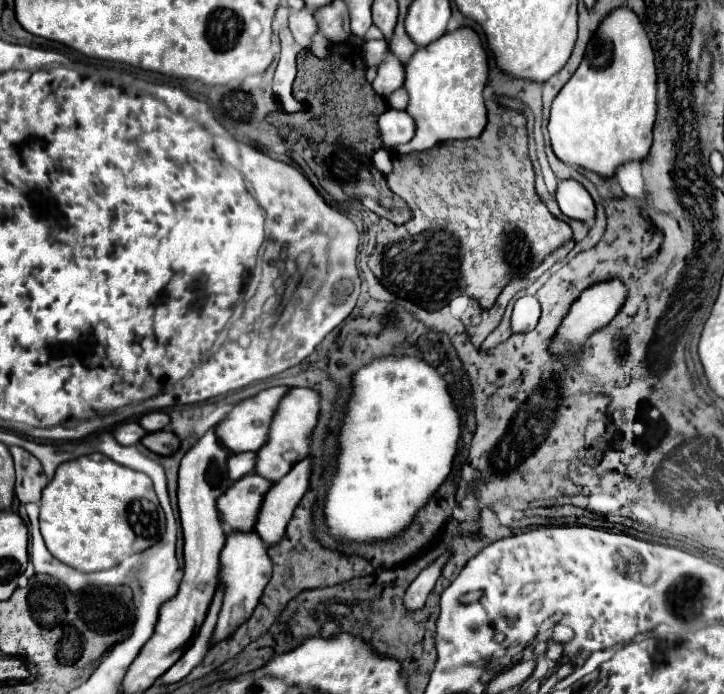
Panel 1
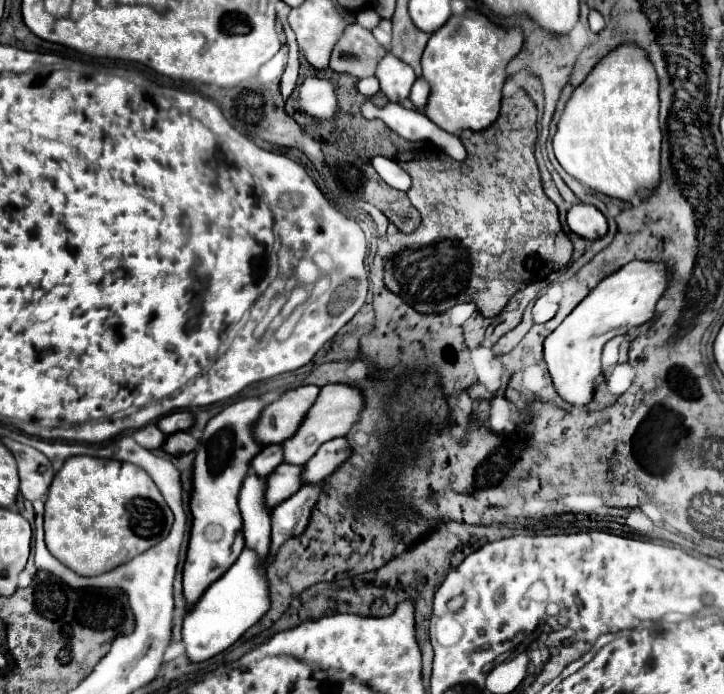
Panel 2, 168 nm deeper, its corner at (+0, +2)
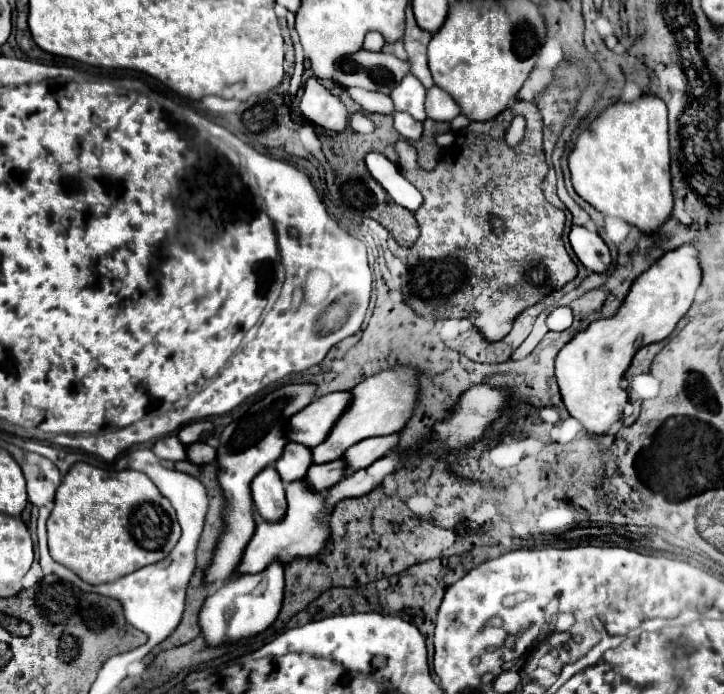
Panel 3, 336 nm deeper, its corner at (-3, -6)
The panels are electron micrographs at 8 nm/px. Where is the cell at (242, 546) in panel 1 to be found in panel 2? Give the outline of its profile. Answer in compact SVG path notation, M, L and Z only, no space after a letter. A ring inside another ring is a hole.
M249 472L239 490L239 510L243 518L245 548L265 560L271 546L271 510L263 506L263 490L265 480Z

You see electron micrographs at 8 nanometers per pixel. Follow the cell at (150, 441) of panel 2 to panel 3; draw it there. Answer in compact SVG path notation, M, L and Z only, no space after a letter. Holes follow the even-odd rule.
M166 436L166 438L160 438L156 444L154 444L154 454L158 454L158 458L162 460L186 460L186 444L180 442L178 436Z

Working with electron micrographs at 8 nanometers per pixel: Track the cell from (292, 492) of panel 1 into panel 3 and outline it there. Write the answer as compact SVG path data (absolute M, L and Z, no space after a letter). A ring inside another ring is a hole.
M390 434L390 436L378 436L378 438L368 438L358 442L358 446L352 446L344 458L348 464L348 472L366 468L374 464L378 458L384 458L390 450L394 450L400 442L400 434Z

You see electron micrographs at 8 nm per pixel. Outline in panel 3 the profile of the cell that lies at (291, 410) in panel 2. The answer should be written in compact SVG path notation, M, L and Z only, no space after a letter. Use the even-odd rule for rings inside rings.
M332 392L328 396L316 398L312 406L306 406L306 410L298 412L290 420L292 432L288 434L288 438L310 448L322 444L332 432L338 418L346 412L350 402L350 392Z

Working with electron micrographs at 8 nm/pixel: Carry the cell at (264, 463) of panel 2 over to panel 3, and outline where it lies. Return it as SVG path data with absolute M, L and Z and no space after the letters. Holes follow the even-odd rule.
M288 442L282 458L278 458L274 466L284 482L294 482L302 480L312 464L314 464L312 450L308 446L302 446L298 442Z

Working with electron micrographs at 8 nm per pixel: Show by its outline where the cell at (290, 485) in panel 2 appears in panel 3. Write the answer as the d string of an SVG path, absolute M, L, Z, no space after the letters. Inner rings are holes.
M340 458L334 462L322 464L322 466L318 466L318 464L310 466L310 470L306 474L306 482L310 482L310 486L314 486L318 492L326 492L332 486L336 486L346 474L348 474L346 462Z

